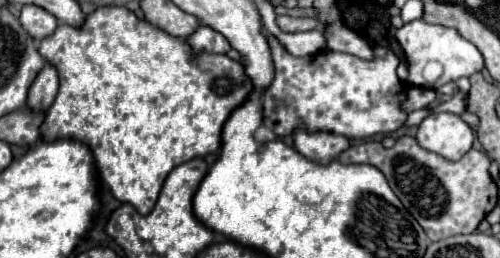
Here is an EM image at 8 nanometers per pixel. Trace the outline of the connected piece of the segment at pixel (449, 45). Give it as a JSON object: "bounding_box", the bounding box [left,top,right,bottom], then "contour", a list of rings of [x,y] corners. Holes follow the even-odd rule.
{"bounding_box":[394,20,484,88],"contour":[[[412,20],[408,24],[404,24],[402,28],[398,28],[394,32],[394,38],[398,40],[398,44],[402,46],[404,54],[406,54],[406,62],[408,62],[408,84],[410,86],[422,86],[422,88],[440,88],[446,82],[458,80],[462,76],[472,76],[474,72],[484,68],[484,58],[478,52],[478,48],[474,44],[470,44],[468,40],[464,40],[456,30],[452,28],[444,28],[438,24],[428,24],[424,20]],[[436,62],[442,66],[442,74],[440,78],[436,78],[434,82],[428,82],[424,78],[424,68]]]}

